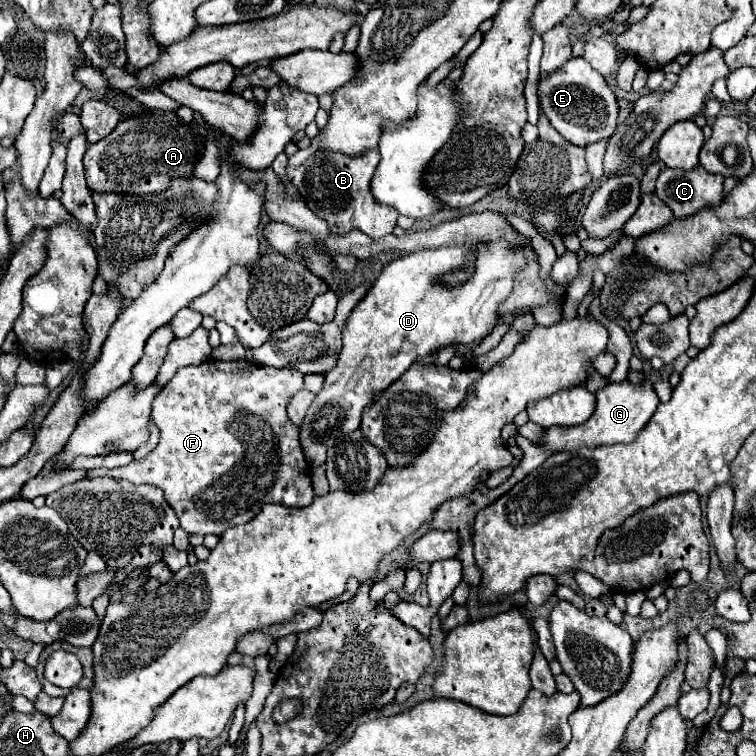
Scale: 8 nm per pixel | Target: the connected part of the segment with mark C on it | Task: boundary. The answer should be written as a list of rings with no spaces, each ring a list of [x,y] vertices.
[[[702,165],[694,169],[662,169],[656,181],[656,195],[674,211],[674,217],[684,219],[702,207],[718,205],[724,199],[722,175],[708,173]]]

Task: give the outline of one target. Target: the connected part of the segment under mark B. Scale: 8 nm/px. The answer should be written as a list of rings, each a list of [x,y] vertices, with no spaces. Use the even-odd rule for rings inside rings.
[[[318,149],[300,167],[286,167],[286,175],[296,185],[306,205],[320,219],[328,221],[332,233],[344,235],[352,229],[360,229],[368,237],[380,239],[382,235],[392,233],[392,229],[396,227],[398,213],[390,205],[376,203],[376,199],[372,197],[370,179],[378,167],[378,161],[380,161],[378,149],[370,149],[360,157],[344,157],[342,153],[336,153],[336,151]],[[336,203],[342,203],[342,205],[336,205]]]

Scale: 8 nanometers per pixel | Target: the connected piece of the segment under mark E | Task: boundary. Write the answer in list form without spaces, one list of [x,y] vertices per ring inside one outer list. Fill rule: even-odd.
[[[572,55],[564,67],[556,69],[556,73],[538,79],[538,103],[540,109],[548,115],[550,125],[572,145],[586,147],[600,139],[612,137],[616,129],[618,117],[618,103],[608,87],[606,79],[596,73],[584,57]]]

